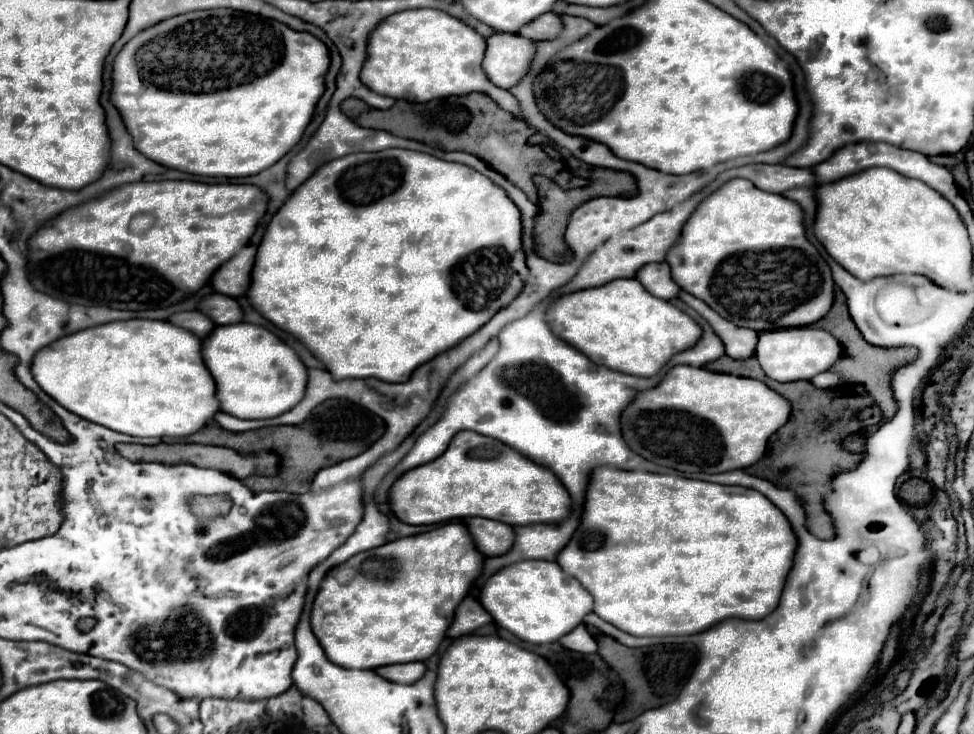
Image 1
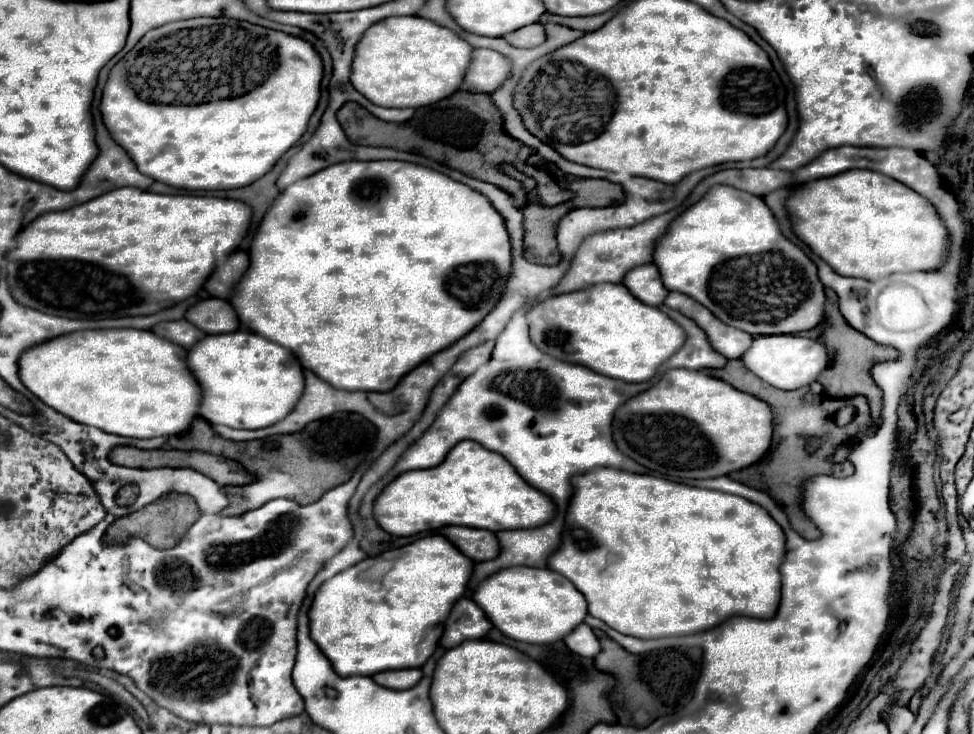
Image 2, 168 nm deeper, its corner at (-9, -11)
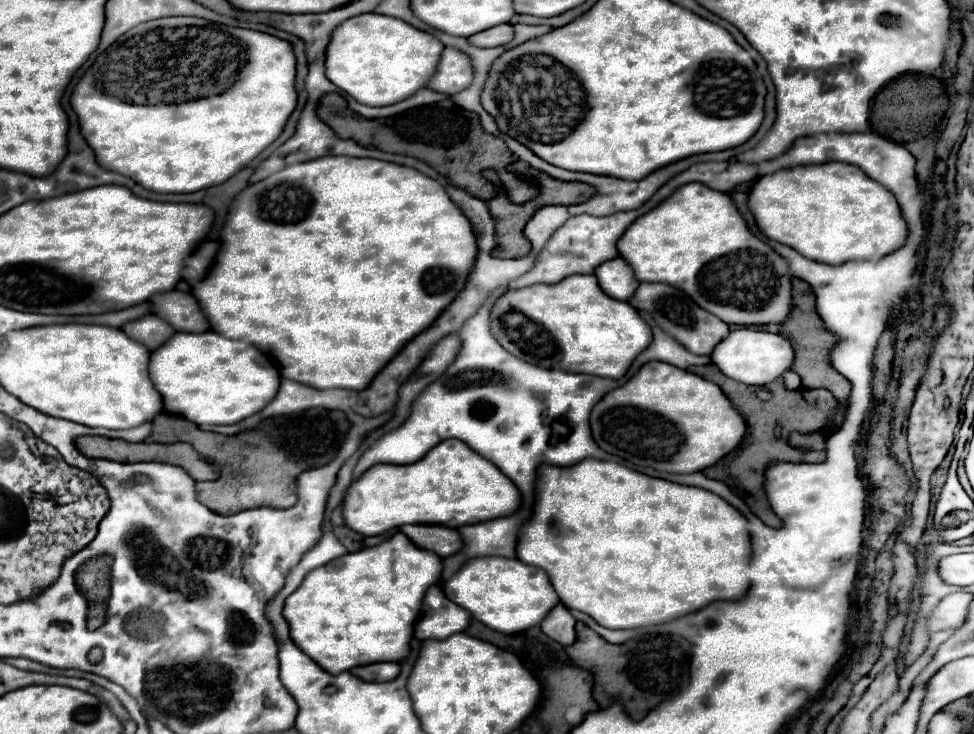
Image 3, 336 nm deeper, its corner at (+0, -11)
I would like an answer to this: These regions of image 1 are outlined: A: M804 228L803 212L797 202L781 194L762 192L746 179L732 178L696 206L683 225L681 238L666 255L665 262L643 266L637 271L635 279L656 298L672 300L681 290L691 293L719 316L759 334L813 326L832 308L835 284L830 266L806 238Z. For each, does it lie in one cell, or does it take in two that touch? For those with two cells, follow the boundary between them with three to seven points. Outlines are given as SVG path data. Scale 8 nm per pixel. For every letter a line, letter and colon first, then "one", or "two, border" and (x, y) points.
A: two, border (665, 262), (670, 269), (673, 282), (681, 289)

